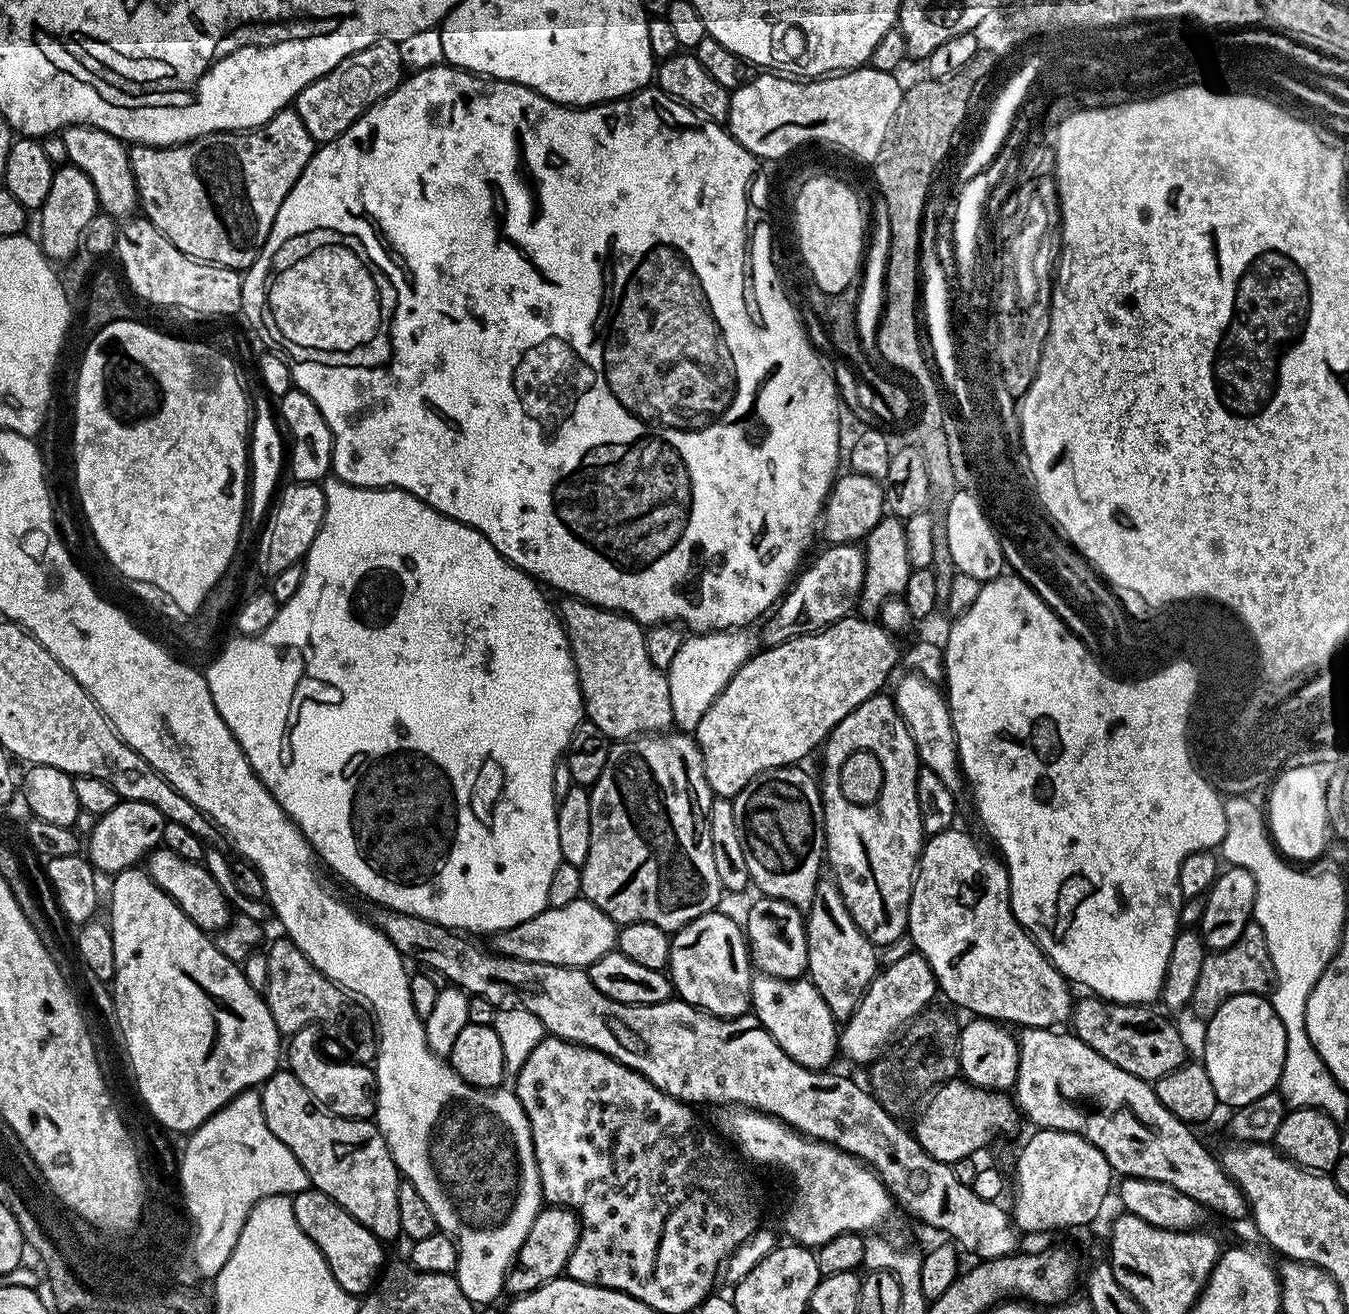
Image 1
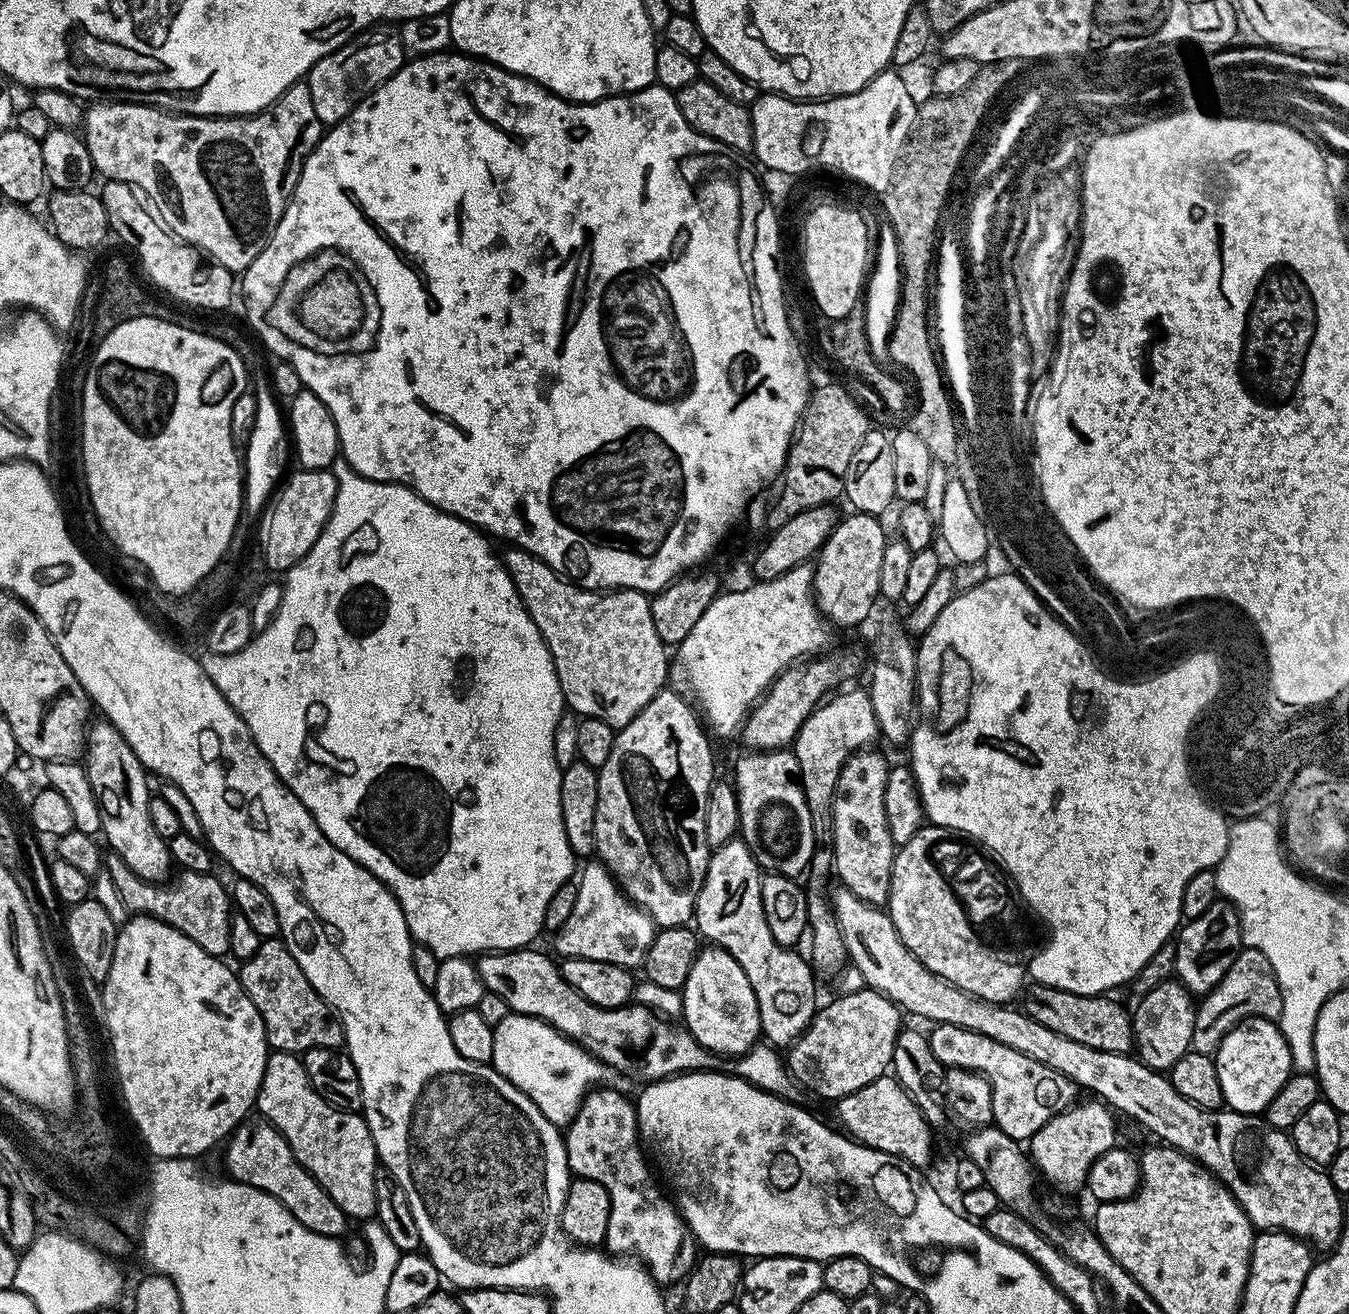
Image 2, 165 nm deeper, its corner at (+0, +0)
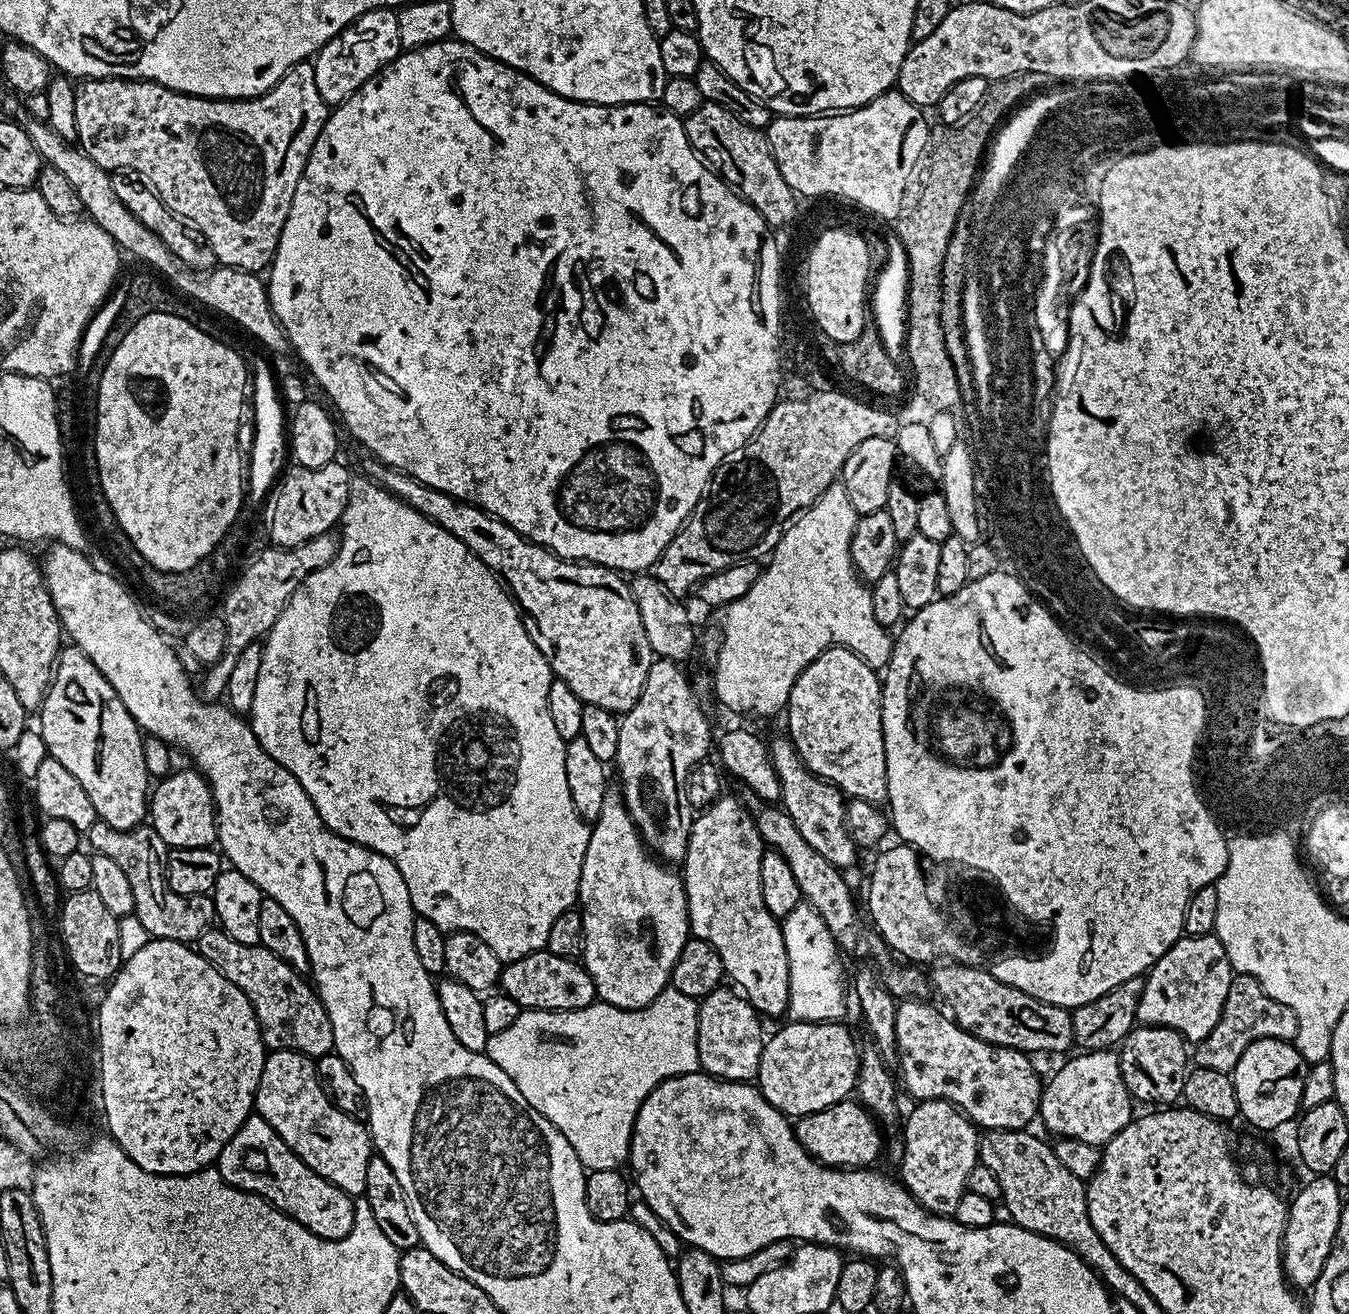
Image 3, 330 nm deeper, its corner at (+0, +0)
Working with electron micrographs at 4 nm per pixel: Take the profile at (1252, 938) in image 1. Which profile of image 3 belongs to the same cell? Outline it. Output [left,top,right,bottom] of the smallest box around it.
[1190,974,1298,1074]

